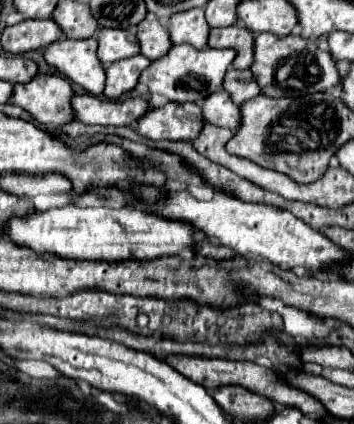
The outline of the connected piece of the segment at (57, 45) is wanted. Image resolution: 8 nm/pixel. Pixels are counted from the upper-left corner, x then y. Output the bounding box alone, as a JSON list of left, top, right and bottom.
[44,38,106,96]

